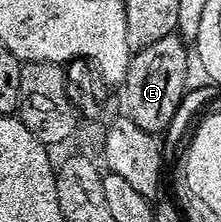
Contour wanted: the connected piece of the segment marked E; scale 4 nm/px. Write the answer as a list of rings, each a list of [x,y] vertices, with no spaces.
[[[179,35],[163,37],[157,39],[156,42],[150,43],[150,47],[145,49],[137,49],[132,54],[132,62],[126,71],[126,79],[122,86],[124,92],[124,105],[126,108],[126,116],[134,123],[138,123],[138,127],[142,127],[142,131],[147,133],[163,134],[162,131],[176,117],[176,112],[180,109],[180,104],[184,101],[184,88],[188,85],[188,53],[190,57],[190,49],[186,46],[185,38]]]

